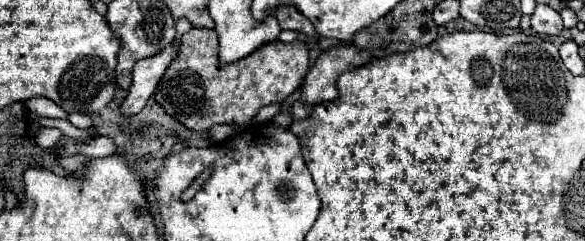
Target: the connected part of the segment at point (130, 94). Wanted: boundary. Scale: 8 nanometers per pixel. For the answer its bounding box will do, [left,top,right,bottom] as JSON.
[121,45,177,117]

